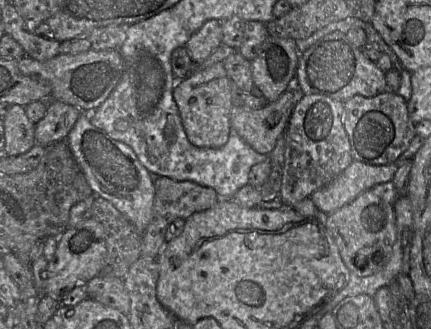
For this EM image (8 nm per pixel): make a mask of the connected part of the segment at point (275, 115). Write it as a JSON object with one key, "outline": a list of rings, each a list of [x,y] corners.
{"outline":[[[288,89],[276,101],[258,109],[232,107],[230,115],[231,129],[256,152],[269,155],[275,148],[277,140],[284,135],[298,97],[299,93],[296,89]]]}

